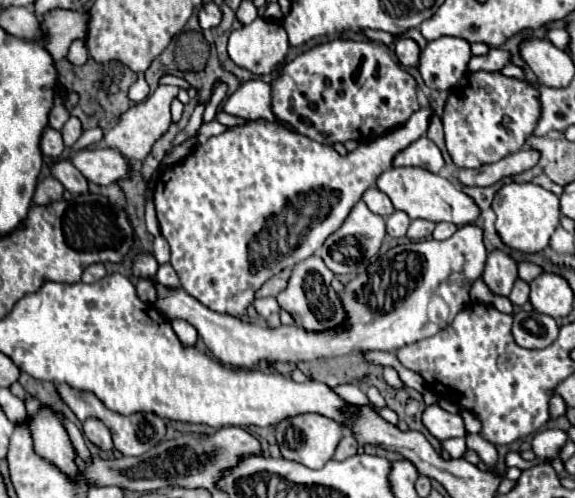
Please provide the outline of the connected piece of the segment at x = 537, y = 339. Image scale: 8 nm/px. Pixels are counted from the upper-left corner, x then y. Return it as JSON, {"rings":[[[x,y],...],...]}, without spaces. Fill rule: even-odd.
{"rings":[[[520,310],[518,314],[514,314],[512,334],[514,334],[516,344],[522,348],[546,348],[558,338],[558,326],[556,326],[556,320],[552,316],[538,314],[536,310]]]}

